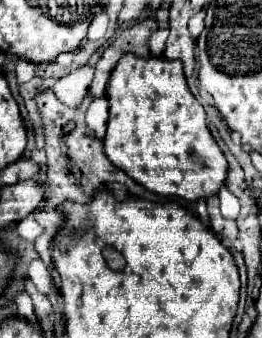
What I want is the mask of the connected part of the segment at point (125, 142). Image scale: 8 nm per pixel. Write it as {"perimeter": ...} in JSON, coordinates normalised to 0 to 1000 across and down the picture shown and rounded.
{"perimeter":[[[477,154],[416,225],[401,284],[416,296],[401,456],[447,497],[477,503],[538,550],[615,580],[683,580],[744,598],[828,574],[866,521],[866,473],[790,379],[775,314],[714,260],[698,189],[683,178],[653,183],[630,178],[630,166],[531,172]]]}

